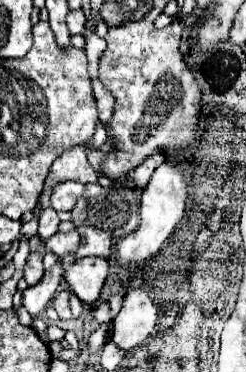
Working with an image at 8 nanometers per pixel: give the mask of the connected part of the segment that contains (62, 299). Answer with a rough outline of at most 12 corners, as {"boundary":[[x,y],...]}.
{"boundary":[[68,291],[52,299],[52,307],[60,319],[72,319]]}

